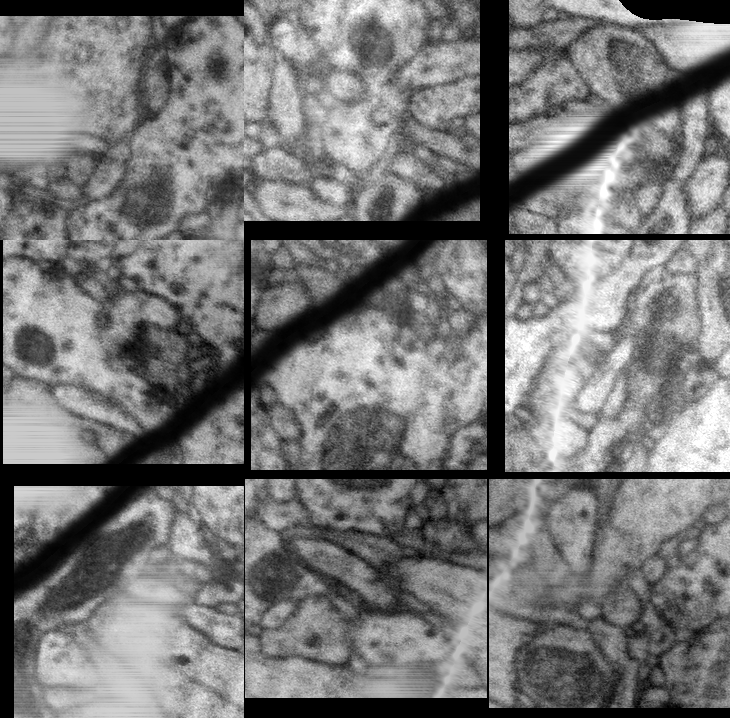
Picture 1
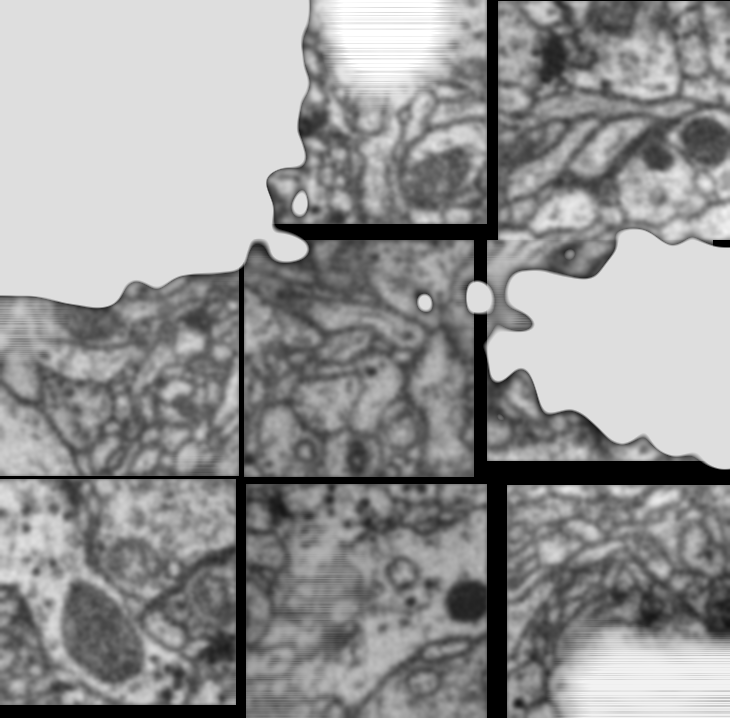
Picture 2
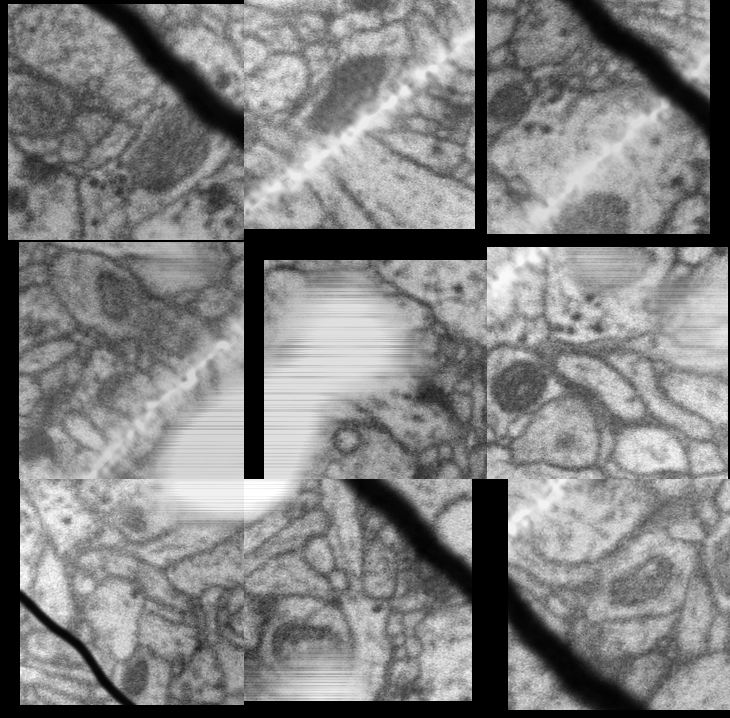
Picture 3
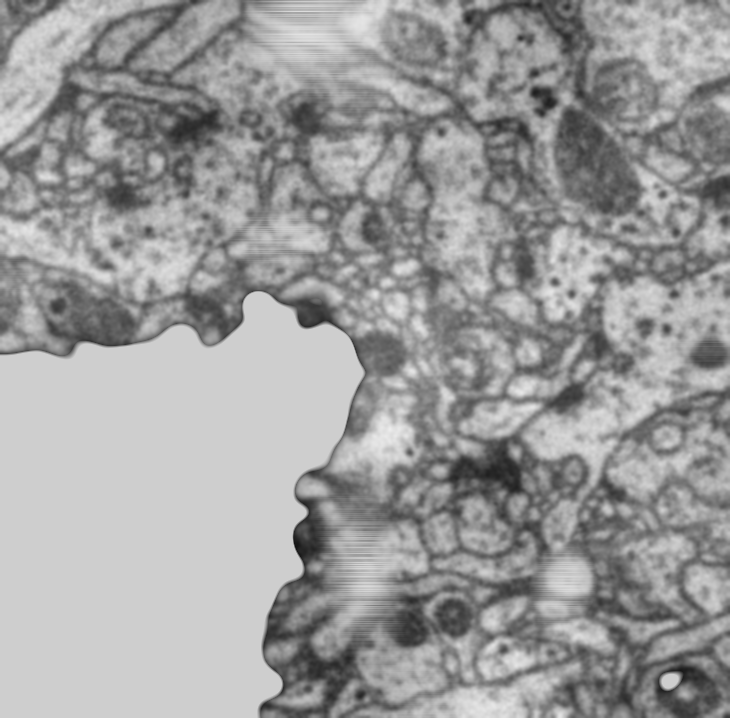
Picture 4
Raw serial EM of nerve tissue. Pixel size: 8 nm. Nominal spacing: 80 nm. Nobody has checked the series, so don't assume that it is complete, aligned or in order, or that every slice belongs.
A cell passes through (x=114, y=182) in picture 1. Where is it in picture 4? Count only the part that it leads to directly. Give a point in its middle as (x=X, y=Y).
(x=675, y=168)

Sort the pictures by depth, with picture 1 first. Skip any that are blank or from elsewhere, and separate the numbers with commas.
1, 3, 2, 4

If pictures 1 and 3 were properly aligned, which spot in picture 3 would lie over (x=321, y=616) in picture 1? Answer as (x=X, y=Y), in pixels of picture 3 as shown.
(x=566, y=426)

